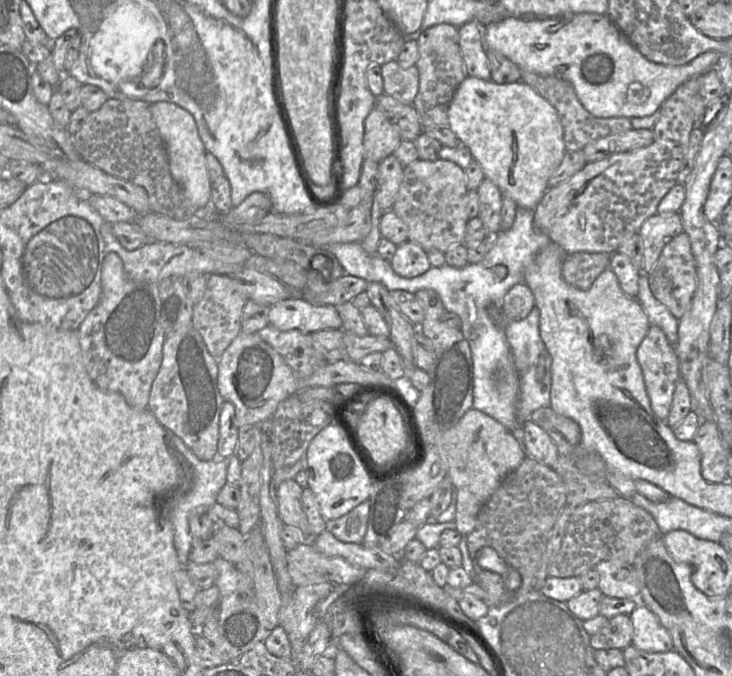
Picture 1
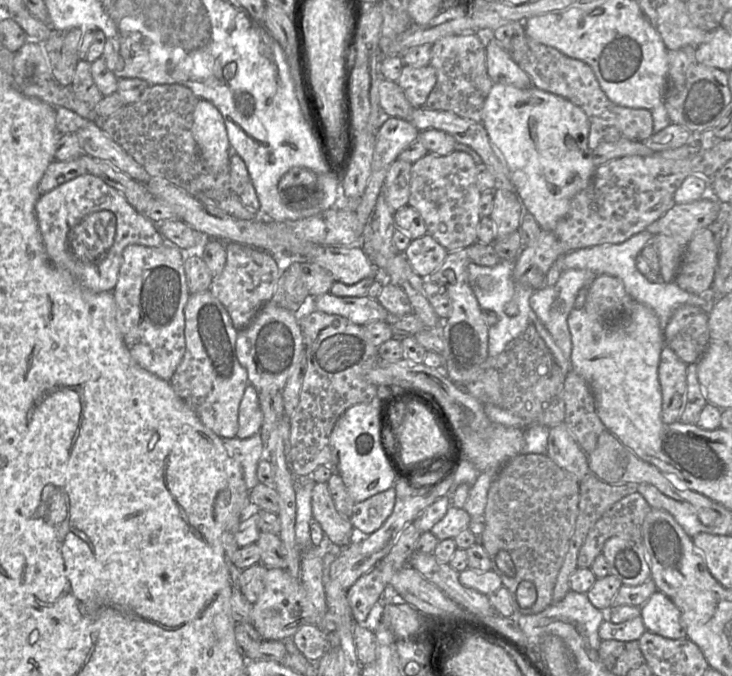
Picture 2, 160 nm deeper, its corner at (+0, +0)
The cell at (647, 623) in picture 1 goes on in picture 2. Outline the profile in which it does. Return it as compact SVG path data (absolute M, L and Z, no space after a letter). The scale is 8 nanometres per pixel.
M657 590L640 608L647 631L671 639L686 637L681 612L664 593Z

